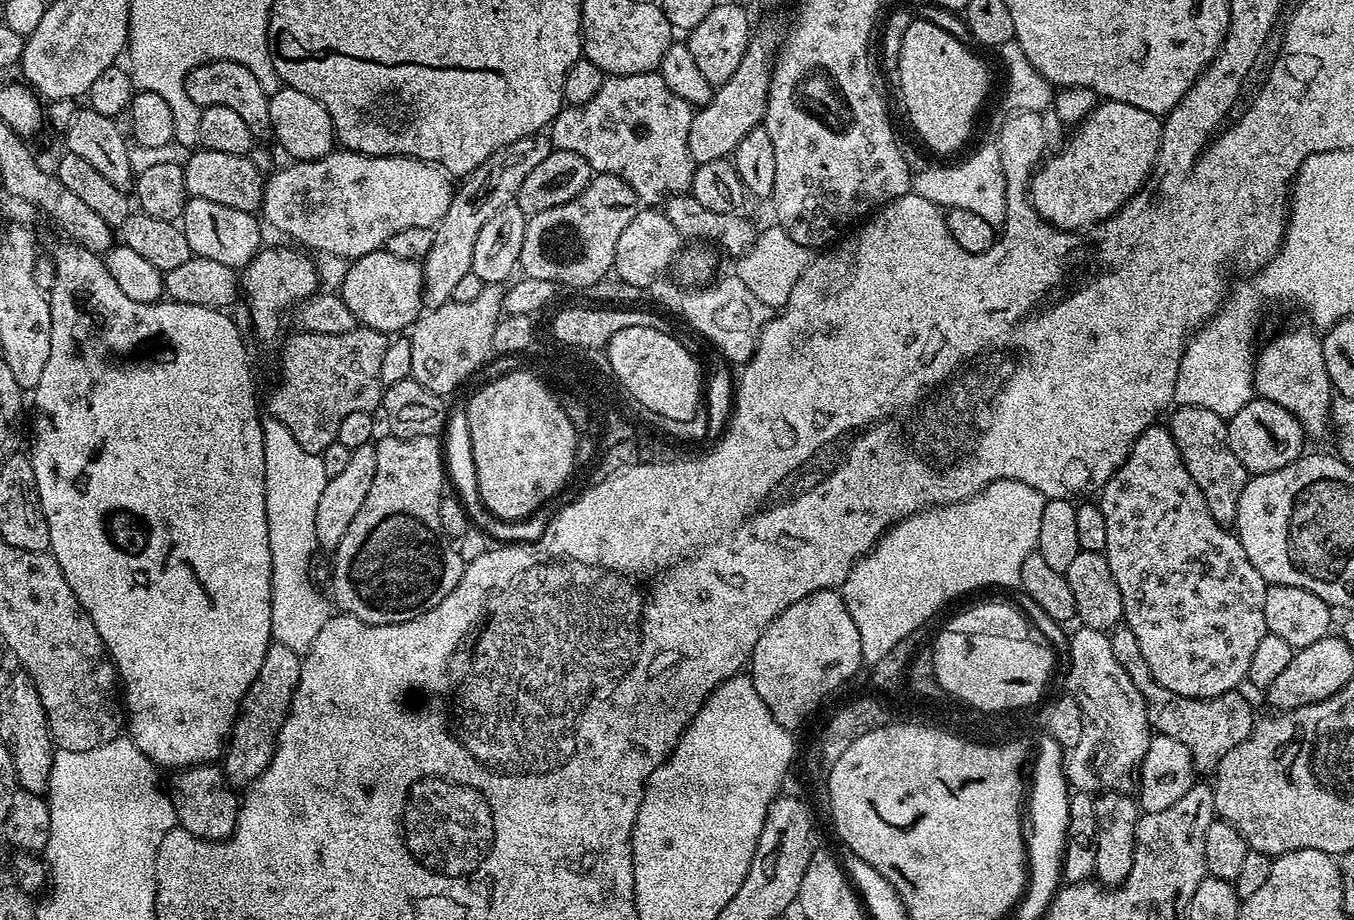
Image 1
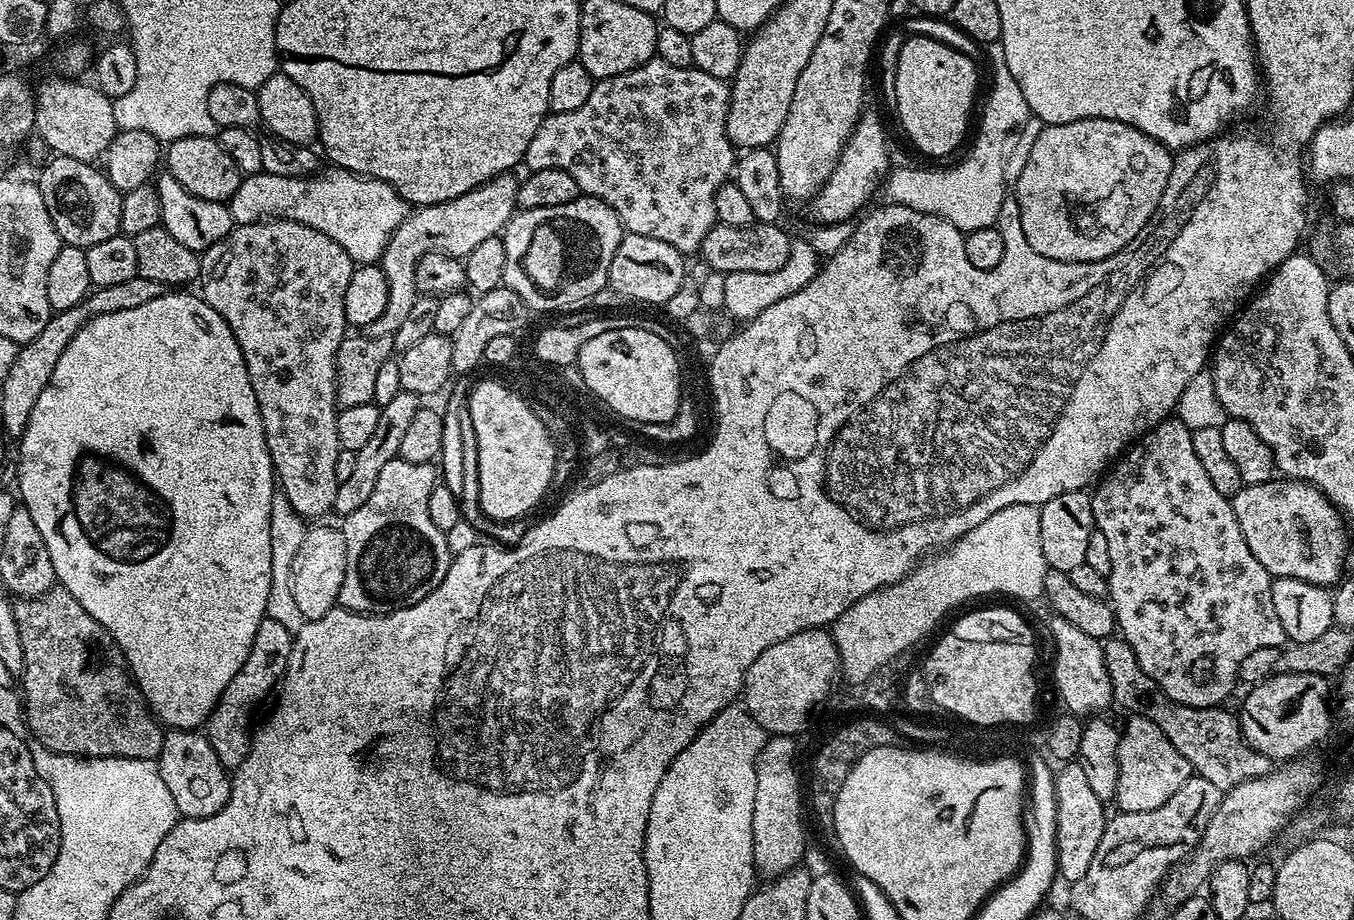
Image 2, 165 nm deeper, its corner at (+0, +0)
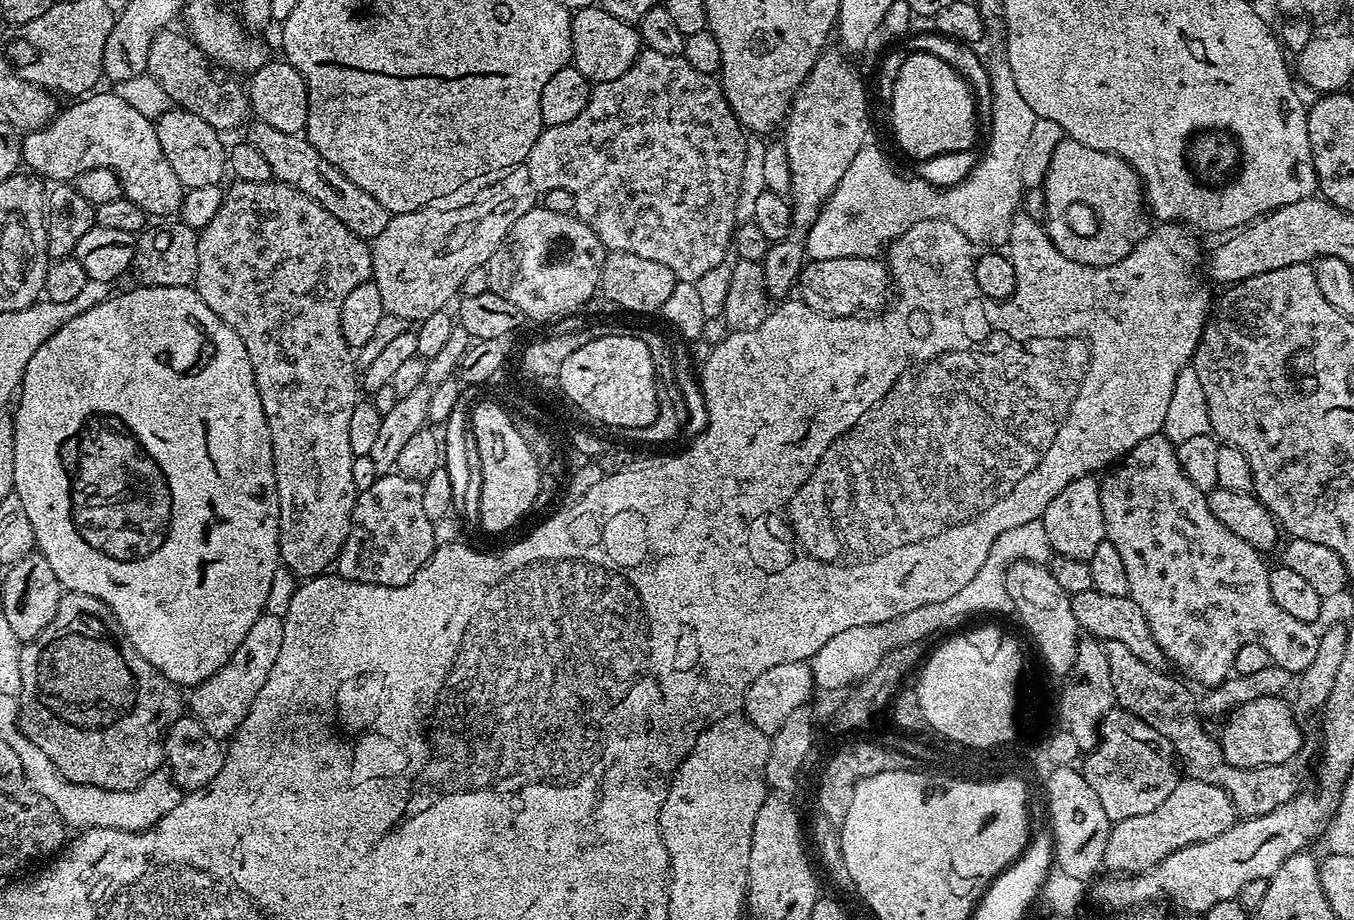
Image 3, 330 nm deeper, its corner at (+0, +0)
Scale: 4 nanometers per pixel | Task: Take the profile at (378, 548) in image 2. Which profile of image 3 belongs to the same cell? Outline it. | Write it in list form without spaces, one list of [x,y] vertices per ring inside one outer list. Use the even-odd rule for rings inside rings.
[[[399,474],[377,475],[370,490],[359,493],[352,511],[352,529],[336,557],[335,571],[343,580],[353,580],[363,584],[378,586],[402,586],[418,574],[418,570],[432,557],[438,545],[432,529],[433,520],[426,518],[426,509],[422,506],[422,483]]]

